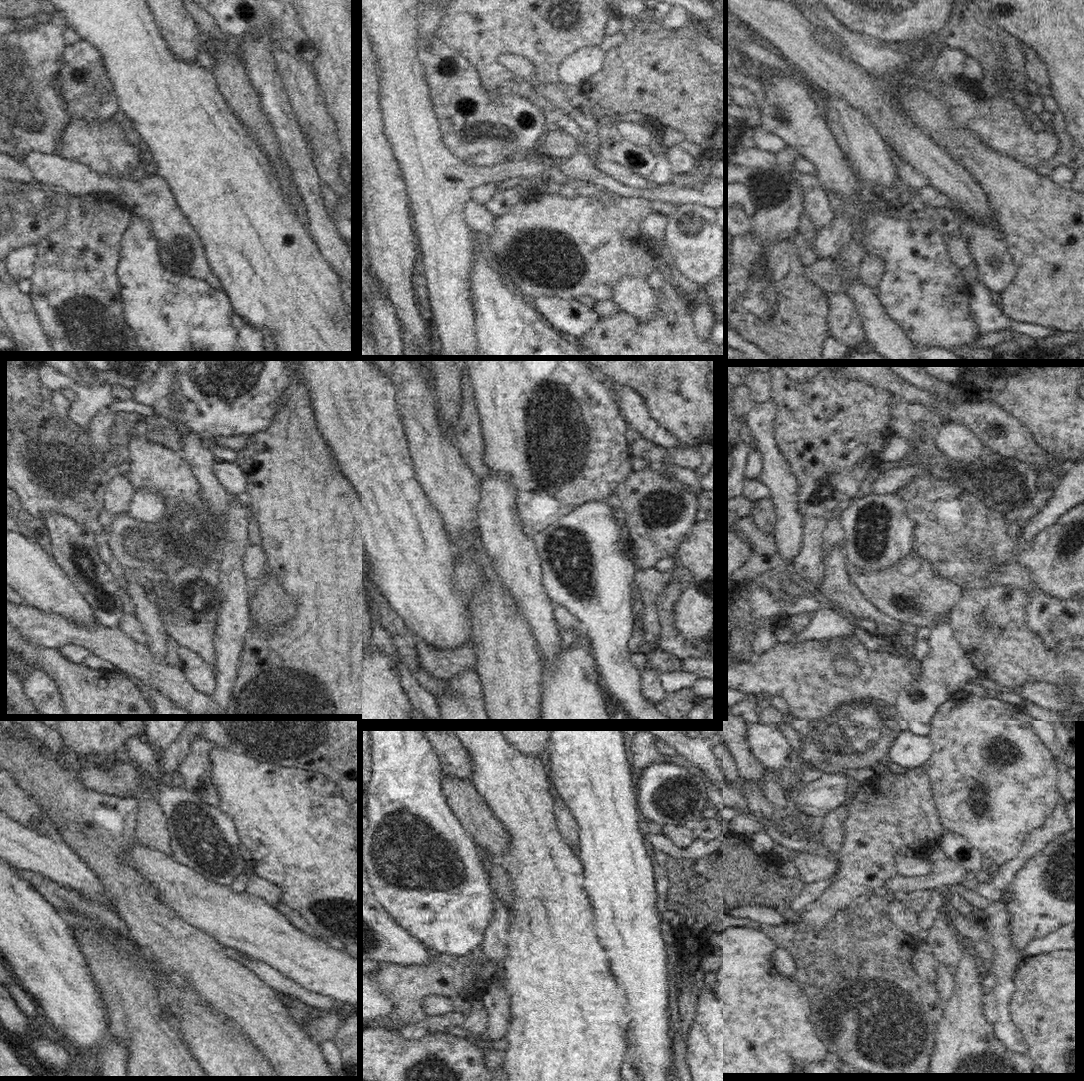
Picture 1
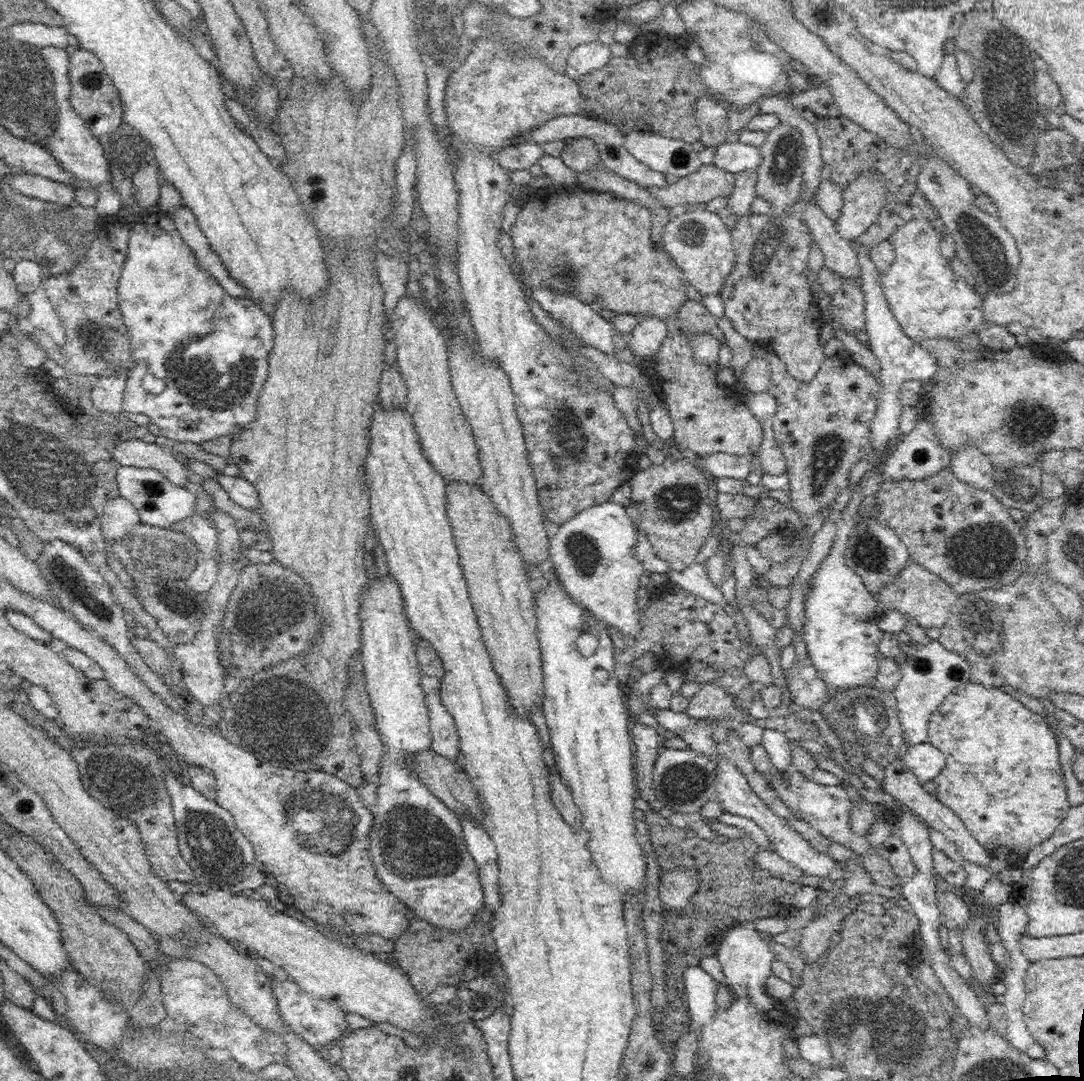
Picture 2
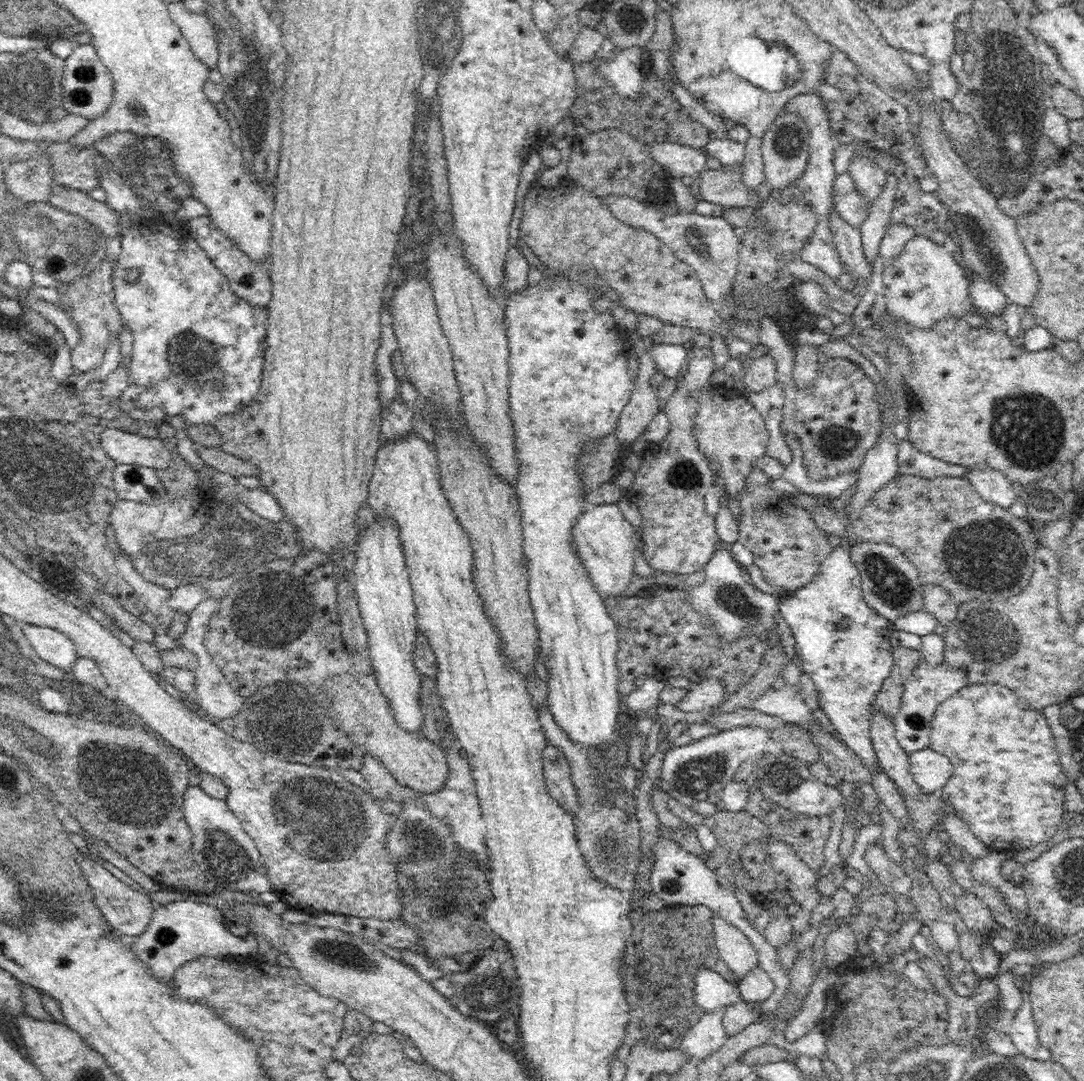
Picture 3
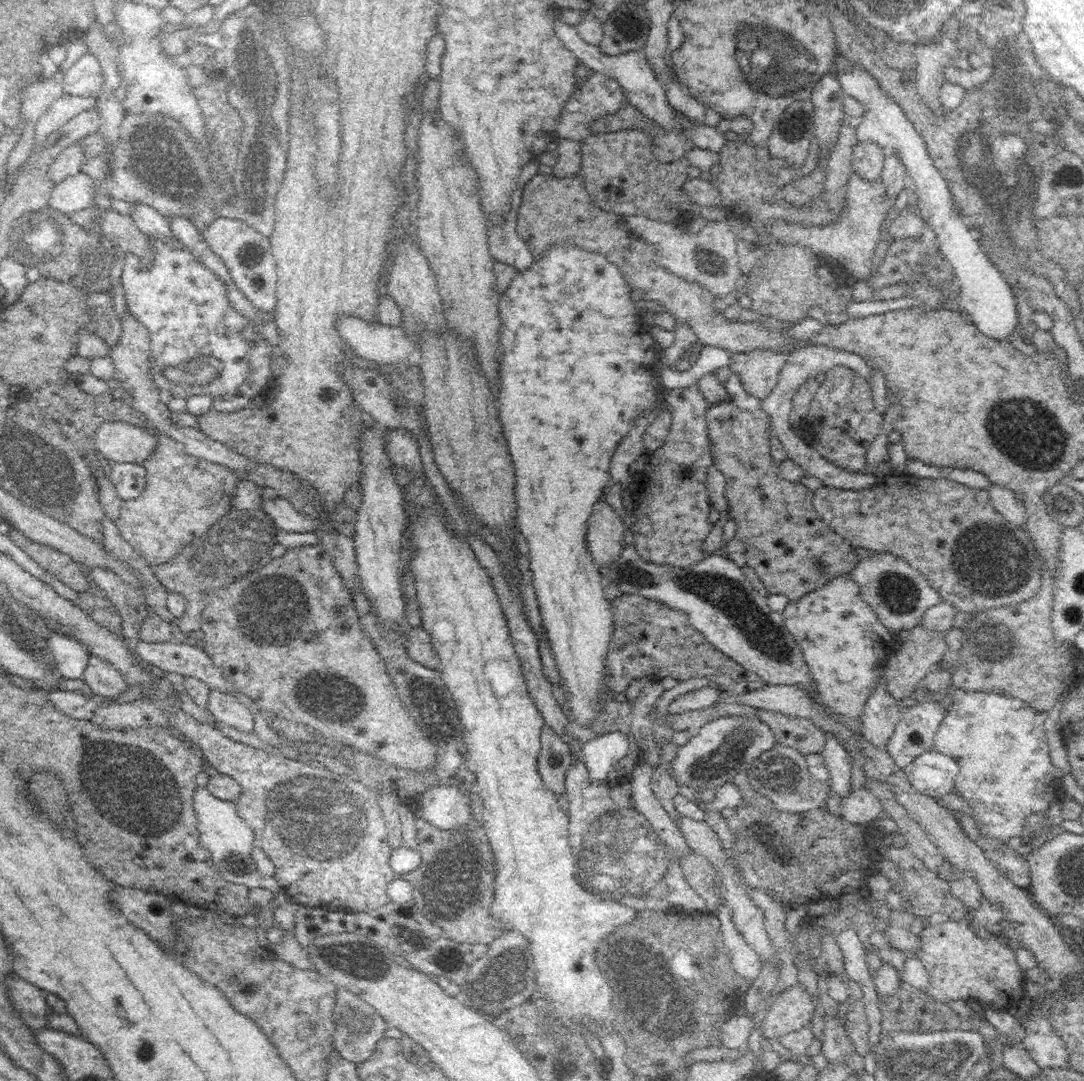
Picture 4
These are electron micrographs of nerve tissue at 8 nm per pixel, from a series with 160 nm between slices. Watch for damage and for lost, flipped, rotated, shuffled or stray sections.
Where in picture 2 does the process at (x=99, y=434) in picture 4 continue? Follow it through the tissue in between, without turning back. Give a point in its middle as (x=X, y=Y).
(x=143, y=454)

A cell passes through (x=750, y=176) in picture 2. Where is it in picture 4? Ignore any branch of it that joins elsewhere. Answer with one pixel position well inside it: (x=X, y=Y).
(x=750, y=48)

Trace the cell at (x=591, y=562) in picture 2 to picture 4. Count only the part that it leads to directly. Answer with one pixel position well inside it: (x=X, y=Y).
(x=606, y=527)

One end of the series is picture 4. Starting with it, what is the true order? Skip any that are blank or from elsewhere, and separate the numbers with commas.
4, 3, 2, 1

